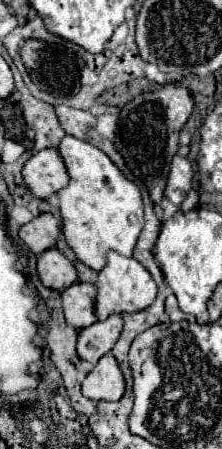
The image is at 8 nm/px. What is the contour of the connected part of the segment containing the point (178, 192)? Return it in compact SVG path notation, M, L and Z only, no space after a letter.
M176 155L172 159L172 165L170 165L170 175L168 175L164 195L174 205L180 205L186 199L190 189L192 189L192 165L190 165L190 161L186 157Z

